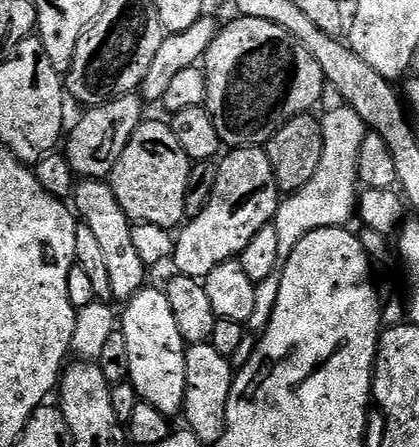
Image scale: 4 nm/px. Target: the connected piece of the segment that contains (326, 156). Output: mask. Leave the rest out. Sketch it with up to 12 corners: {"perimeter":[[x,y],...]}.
{"perimeter":[[345,104],[322,115],[321,164],[279,203],[285,260],[309,232],[346,227],[361,193],[367,125]]}

